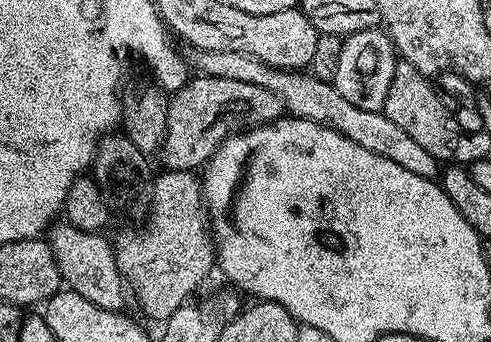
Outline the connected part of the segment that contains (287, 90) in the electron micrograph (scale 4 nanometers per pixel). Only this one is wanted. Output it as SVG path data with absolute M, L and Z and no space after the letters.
M216 50L213 52L202 52L198 54L198 66L203 75L211 74L217 78L227 78L228 80L247 81L251 84L260 84L264 88L271 89L285 102L285 109L295 118L307 118L313 122L319 122L325 126L332 126L340 133L356 140L364 148L384 156L387 162L395 162L408 172L416 172L416 176L424 176L428 180L433 179L434 169L439 169L439 159L428 152L428 148L418 144L416 140L400 128L400 124L392 124L388 116L383 111L364 111L356 108L348 102L337 91L333 81L322 78L313 78L301 69L279 69L253 58L251 54L244 52L234 52L232 50Z

